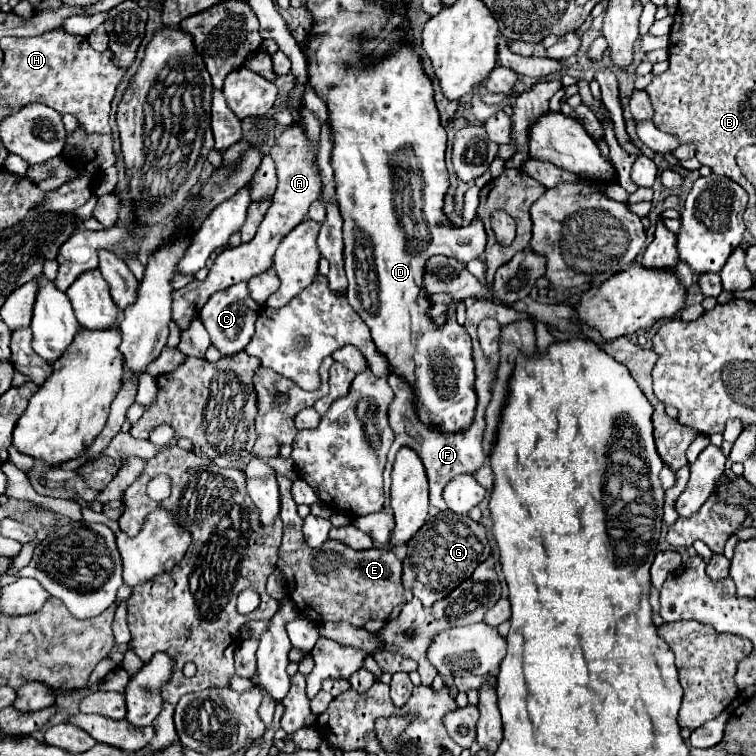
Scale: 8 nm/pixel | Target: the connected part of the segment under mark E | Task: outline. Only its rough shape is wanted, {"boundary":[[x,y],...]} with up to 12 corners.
{"boundary":[[277,474],[277,568],[301,616],[361,628],[403,602],[391,550],[313,550]]}

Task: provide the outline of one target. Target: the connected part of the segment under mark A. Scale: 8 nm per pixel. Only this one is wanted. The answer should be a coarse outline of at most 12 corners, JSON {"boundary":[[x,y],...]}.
{"boundary":[[287,126],[269,156],[279,188],[255,238],[173,292],[185,330],[211,294],[271,268],[321,196],[319,142]]}

